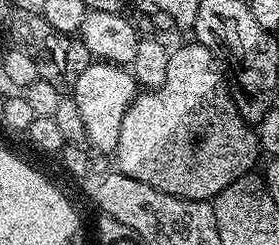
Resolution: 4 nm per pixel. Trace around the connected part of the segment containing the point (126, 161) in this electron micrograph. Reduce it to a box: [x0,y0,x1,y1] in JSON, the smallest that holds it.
[113,41,261,201]

